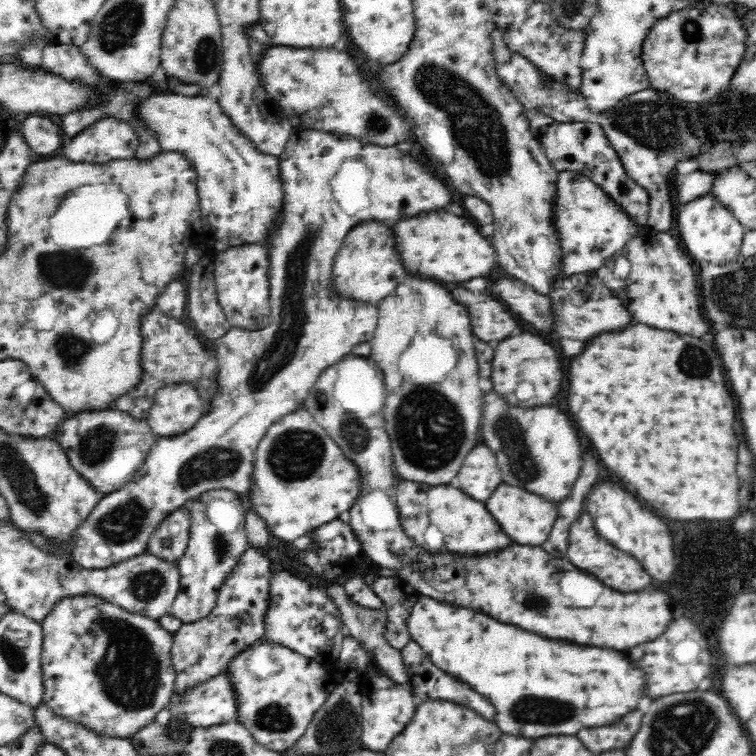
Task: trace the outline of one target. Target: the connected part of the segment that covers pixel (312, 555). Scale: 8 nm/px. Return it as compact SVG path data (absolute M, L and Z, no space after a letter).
M340 519L323 524L314 532L314 539L320 545L320 552L310 552L310 550L300 550L291 560L299 561L310 568L316 575L324 577L326 580L342 580L344 587L350 597L358 601L364 607L384 608L381 598L374 592L372 586L366 583L365 574L370 567L370 562L362 550L362 541L357 540L354 529L348 522Z

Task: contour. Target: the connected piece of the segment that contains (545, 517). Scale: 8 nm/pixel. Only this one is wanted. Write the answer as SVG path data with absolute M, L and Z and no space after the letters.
M500 484L494 496L486 502L486 508L490 508L492 516L500 522L506 534L512 536L512 541L519 545L538 547L549 537L554 522L558 518L559 503L544 499L544 497L522 490L518 486Z

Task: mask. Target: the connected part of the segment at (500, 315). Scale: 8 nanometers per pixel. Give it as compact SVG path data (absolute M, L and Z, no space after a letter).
M454 288L452 292L470 308L472 328L478 339L504 340L518 328L516 318L506 310L504 303L494 300L490 294L472 294L468 288Z

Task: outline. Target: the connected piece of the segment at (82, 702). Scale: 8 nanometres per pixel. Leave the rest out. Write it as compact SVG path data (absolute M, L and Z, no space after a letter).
M92 591L76 593L65 597L60 597L44 615L41 622L44 631L44 642L42 652L42 670L44 671L44 704L54 713L68 722L82 724L88 730L100 736L108 738L122 739L131 738L138 734L142 728L155 721L158 712L163 708L168 708L170 700L173 698L174 671L170 664L171 646L173 643L173 633L168 632L153 617L144 616L137 612L126 611L125 608L96 595Z

